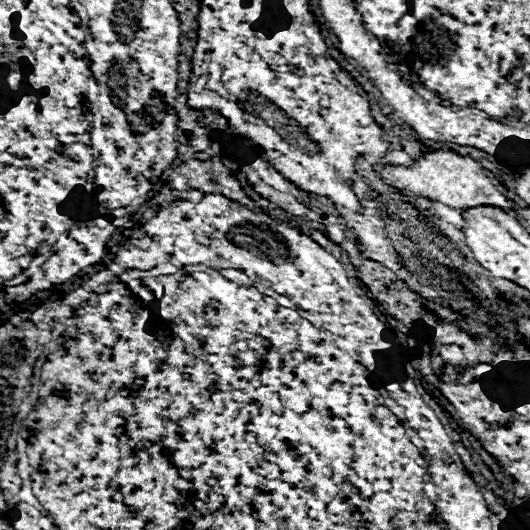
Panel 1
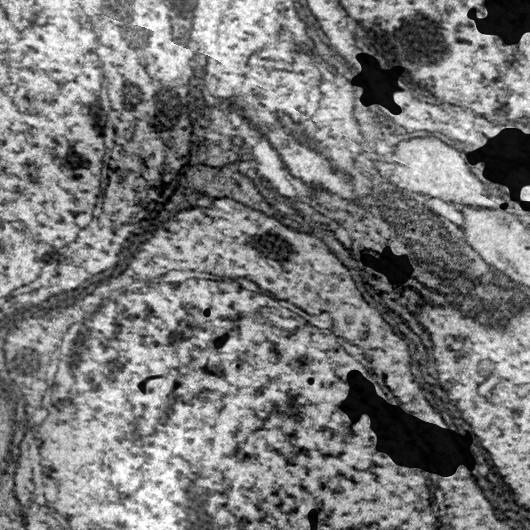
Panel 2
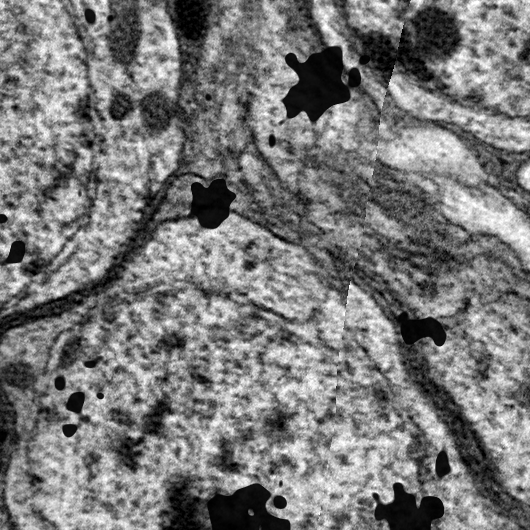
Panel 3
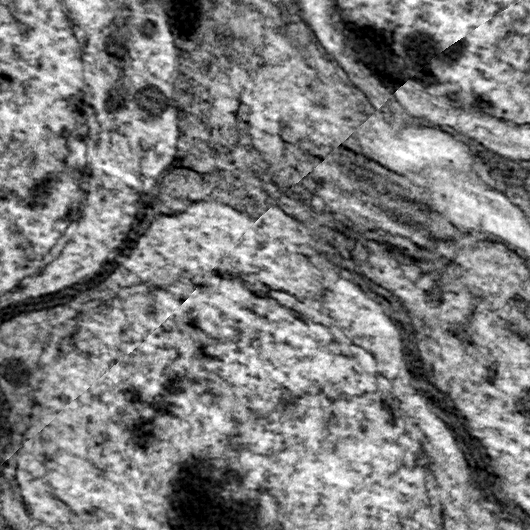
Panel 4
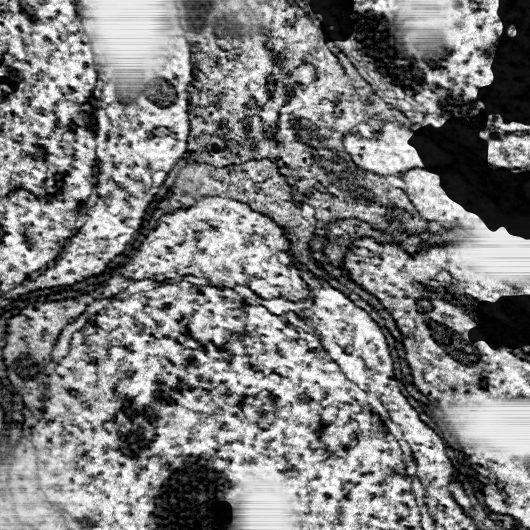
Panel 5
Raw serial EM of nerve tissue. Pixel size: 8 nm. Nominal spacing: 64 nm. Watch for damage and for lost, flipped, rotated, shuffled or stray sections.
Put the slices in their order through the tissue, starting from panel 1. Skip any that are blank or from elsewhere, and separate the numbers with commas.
1, 2, 3, 4, 5

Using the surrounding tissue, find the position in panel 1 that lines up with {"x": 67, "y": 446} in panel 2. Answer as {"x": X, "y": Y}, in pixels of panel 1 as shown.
{"x": 56, "y": 441}

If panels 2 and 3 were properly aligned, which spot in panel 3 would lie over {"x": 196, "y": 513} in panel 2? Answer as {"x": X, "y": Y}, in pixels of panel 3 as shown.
{"x": 183, "y": 522}

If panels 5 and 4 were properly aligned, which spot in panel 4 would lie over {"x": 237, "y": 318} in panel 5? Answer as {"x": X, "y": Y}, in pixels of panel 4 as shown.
{"x": 246, "y": 311}

